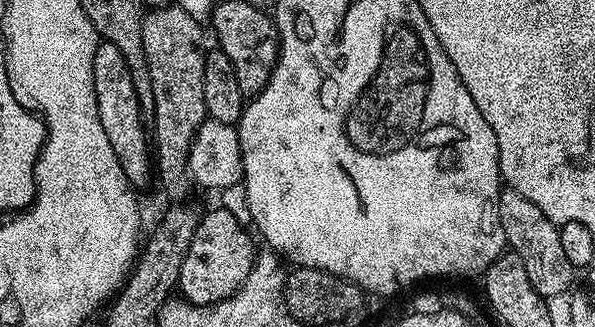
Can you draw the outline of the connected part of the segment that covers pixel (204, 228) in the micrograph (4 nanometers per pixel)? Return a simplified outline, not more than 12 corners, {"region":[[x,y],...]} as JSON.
{"region":[[215,207],[193,233],[178,294],[225,301],[249,277],[257,246]]}

